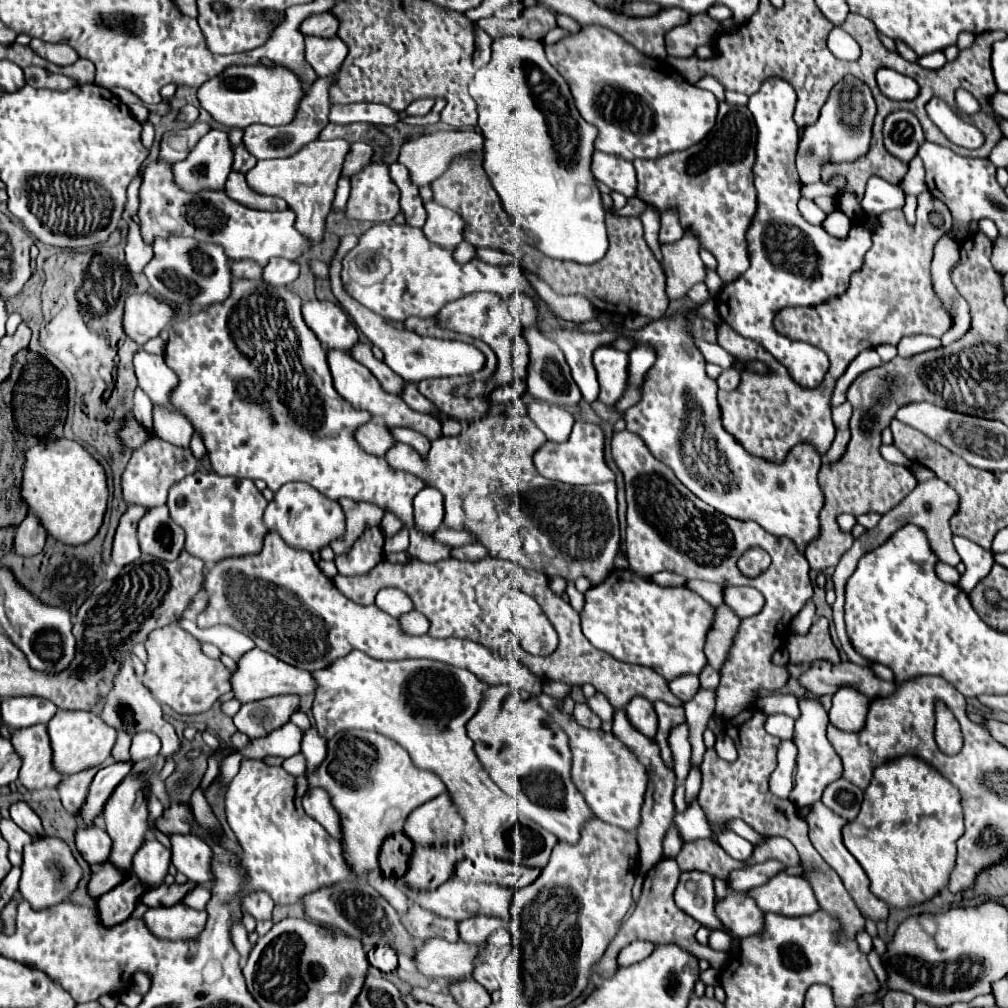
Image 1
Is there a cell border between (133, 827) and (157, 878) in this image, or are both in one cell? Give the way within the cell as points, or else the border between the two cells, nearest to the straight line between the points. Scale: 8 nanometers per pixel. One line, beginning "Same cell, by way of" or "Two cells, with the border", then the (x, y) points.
Two cells, with the border (132, 874), (133, 857), (135, 856), (135, 853), (139, 851), (139, 849), (143, 846), (143, 843), (146, 841), (148, 835)

